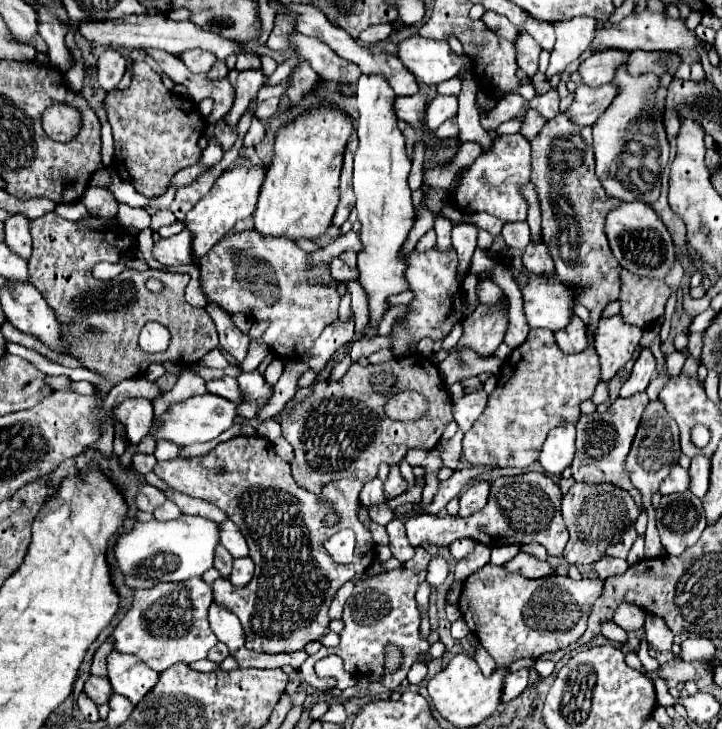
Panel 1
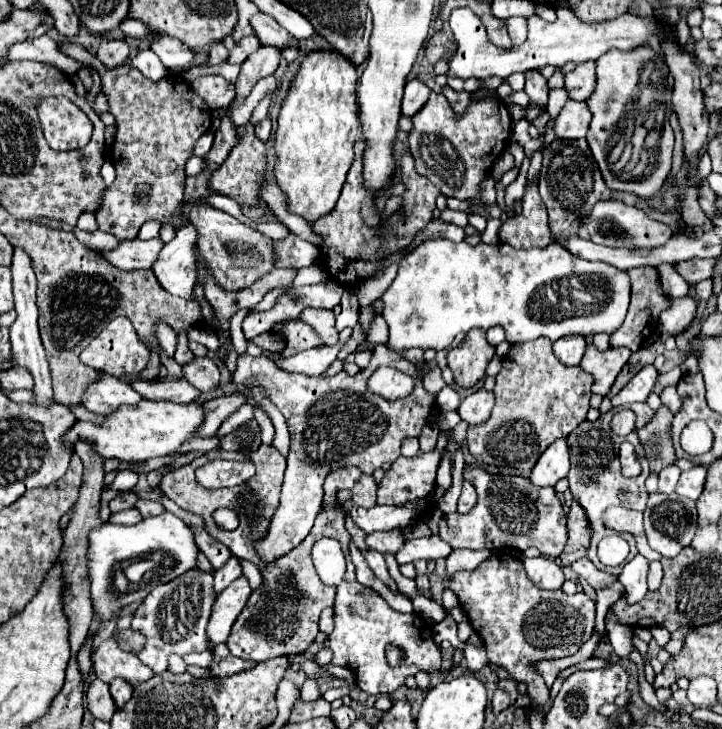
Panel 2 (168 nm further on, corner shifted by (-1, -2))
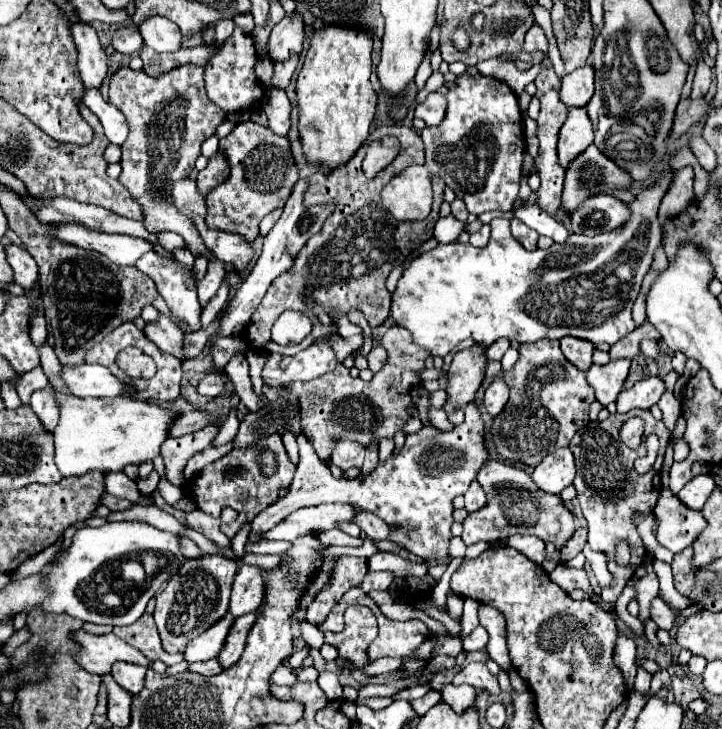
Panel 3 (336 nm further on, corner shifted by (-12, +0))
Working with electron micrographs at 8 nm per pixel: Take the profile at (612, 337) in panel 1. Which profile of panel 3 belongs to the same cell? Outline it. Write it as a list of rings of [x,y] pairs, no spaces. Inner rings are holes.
[[[628,358],[610,360],[604,366],[592,364],[588,370],[588,384],[596,390],[596,400],[600,400],[604,406],[614,402],[624,386],[628,368],[630,368]]]

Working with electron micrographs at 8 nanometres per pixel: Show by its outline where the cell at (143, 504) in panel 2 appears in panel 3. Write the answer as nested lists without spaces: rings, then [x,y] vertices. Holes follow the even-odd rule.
[[[124,472],[106,474],[104,478],[106,478],[104,486],[106,486],[106,492],[108,492],[108,494],[114,494],[116,498],[126,498],[126,500],[130,500],[132,504],[138,504],[138,502],[146,500],[146,498],[142,498],[140,490],[136,488],[136,482],[130,480]]]

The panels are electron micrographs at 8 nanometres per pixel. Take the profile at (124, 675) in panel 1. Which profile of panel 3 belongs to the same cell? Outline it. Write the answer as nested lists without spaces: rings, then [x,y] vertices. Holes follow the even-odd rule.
[[[78,630],[72,634],[72,638],[82,646],[82,650],[78,652],[80,666],[94,674],[110,674],[114,662],[130,662],[144,668],[150,668],[152,664],[152,660],[148,660],[124,640],[120,640],[116,634],[94,636],[84,630]]]

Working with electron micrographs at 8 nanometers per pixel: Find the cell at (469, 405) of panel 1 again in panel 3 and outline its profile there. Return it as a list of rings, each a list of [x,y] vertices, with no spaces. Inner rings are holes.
[[[496,378],[490,382],[490,386],[484,392],[484,408],[494,418],[502,412],[502,408],[508,402],[508,386],[502,378]]]

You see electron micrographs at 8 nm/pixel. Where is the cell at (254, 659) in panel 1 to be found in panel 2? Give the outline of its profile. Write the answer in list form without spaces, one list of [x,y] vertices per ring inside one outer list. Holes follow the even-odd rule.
[[[219,644],[215,650],[213,650],[213,662],[209,664],[209,672],[211,676],[217,676],[217,678],[225,678],[225,676],[231,676],[231,674],[237,674],[241,670],[247,670],[247,668],[253,668],[255,662],[251,660],[241,660],[241,658],[235,658],[231,656],[229,648],[225,644]]]

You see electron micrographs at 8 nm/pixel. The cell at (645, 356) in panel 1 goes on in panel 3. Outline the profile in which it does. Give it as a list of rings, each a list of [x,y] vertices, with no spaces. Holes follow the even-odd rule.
[[[650,376],[644,378],[640,382],[636,382],[630,390],[622,390],[616,406],[618,412],[628,412],[632,408],[650,408],[652,404],[656,404],[664,392],[664,380],[660,376]]]

